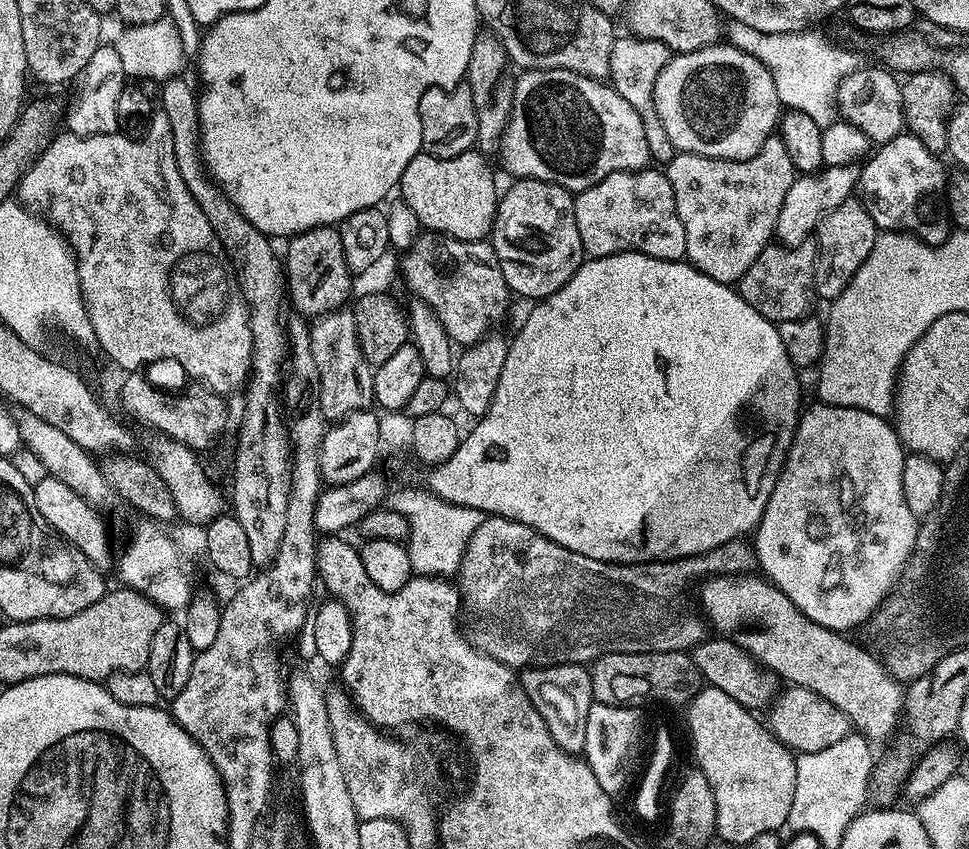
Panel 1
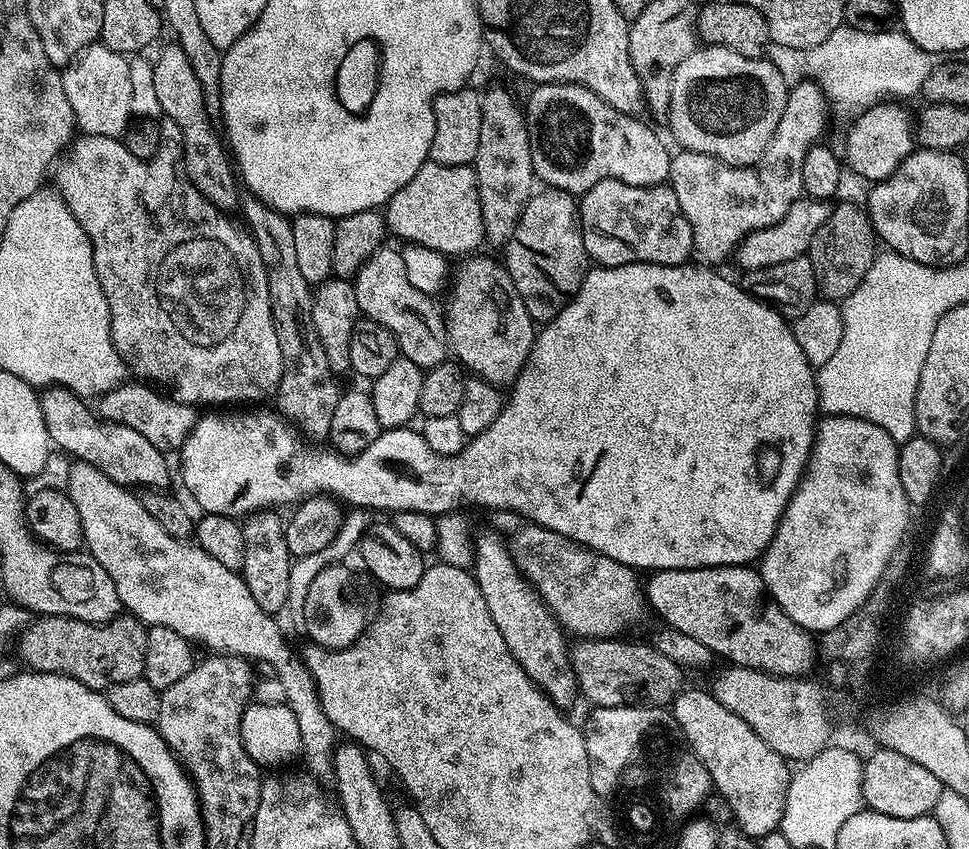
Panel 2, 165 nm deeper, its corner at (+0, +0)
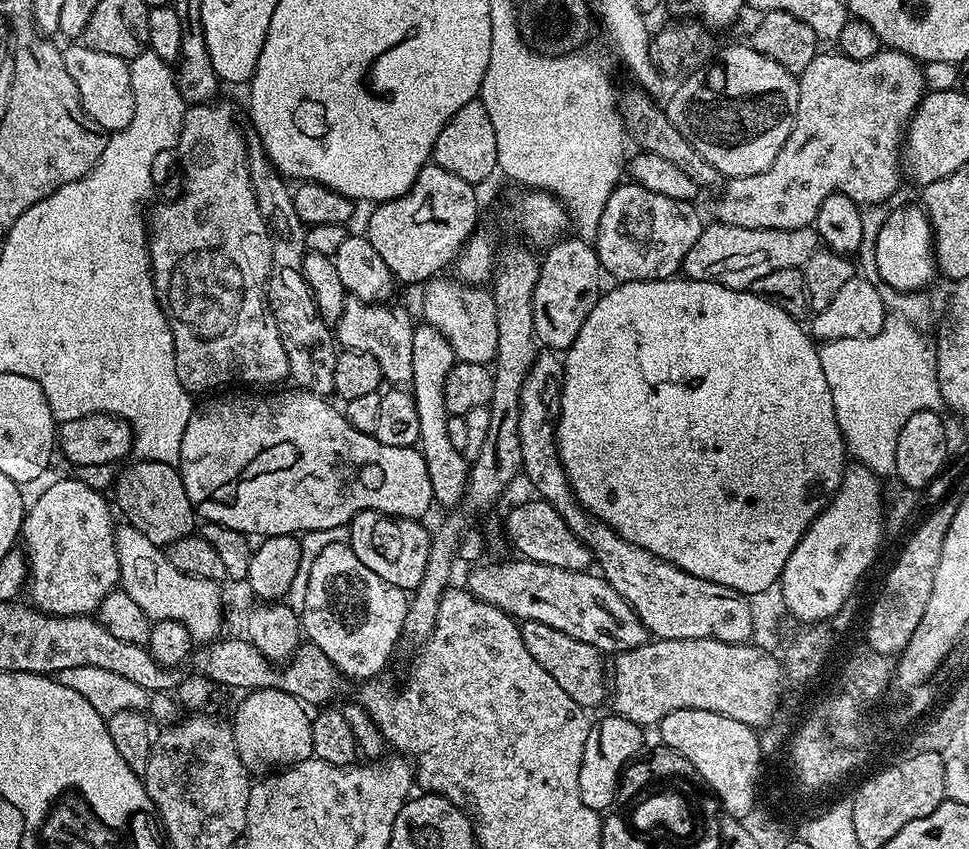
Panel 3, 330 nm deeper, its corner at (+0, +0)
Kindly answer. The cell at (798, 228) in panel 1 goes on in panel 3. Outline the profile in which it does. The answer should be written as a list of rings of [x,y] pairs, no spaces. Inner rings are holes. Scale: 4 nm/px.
[[[712,222],[698,234],[698,242],[690,246],[690,254],[686,254],[682,272],[689,280],[709,280],[719,282],[727,288],[748,290],[754,282],[758,282],[758,278],[766,278],[766,274],[774,274],[774,270],[803,269],[804,264],[810,262],[810,258],[814,258],[814,254],[820,247],[820,235],[812,226],[794,230],[778,230],[777,228],[739,228]]]

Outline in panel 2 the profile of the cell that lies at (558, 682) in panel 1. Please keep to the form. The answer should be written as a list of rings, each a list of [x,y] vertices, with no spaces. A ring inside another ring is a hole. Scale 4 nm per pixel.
[[[495,530],[487,531],[475,533],[470,568],[482,590],[482,598],[486,598],[490,618],[494,618],[498,634],[502,634],[506,646],[510,646],[510,654],[514,654],[528,677],[557,705],[565,706],[578,696],[570,644],[564,641],[565,629],[552,615],[544,599],[536,593],[532,583],[520,572],[512,557],[509,541]]]

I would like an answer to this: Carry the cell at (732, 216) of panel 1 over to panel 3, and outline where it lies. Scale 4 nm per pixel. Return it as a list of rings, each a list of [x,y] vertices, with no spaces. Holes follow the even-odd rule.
[[[838,50],[831,51],[821,51],[814,58],[814,62],[810,62],[810,66],[806,66],[806,70],[799,73],[798,83],[800,93],[798,94],[798,110],[794,118],[794,126],[790,130],[790,138],[786,138],[786,142],[782,146],[778,158],[774,158],[774,162],[766,170],[762,170],[762,174],[734,176],[723,185],[722,191],[719,193],[721,196],[716,200],[715,219],[719,223],[738,226],[739,228],[777,228],[778,230],[807,228],[815,221],[816,215],[818,214],[818,206],[822,206],[822,202],[834,192],[846,194],[854,203],[861,206],[883,205],[887,202],[886,200],[895,194],[896,187],[900,184],[902,141],[905,139],[905,131],[909,120],[912,119],[912,111],[920,105],[920,99],[922,99],[926,91],[924,68],[907,52],[881,50],[878,54],[874,54],[874,58],[855,60],[854,58],[846,58]]]

